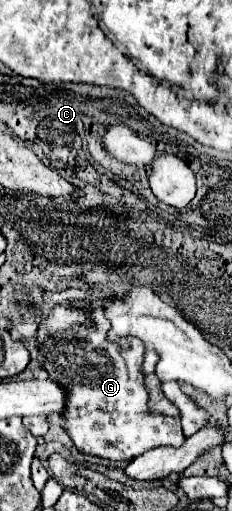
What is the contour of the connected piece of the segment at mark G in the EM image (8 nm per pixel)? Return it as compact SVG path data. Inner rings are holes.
M58 304L50 308L48 314L42 314L38 322L42 366L50 380L66 390L64 428L76 450L110 462L124 462L158 446L182 446L186 438L180 418L148 410L148 392L142 372L144 344L140 342L138 348L136 342L130 342L130 348L122 350L116 342L108 340L108 330L110 320L104 316L102 306L74 308ZM88 320L92 320L92 328L86 326Z

